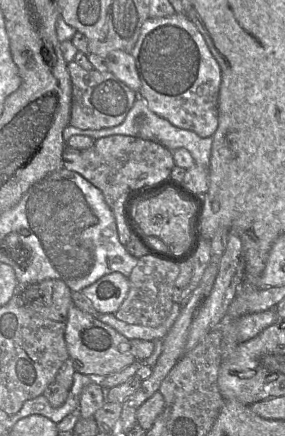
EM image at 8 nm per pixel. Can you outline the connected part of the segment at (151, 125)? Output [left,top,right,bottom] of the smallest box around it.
[62,96,213,170]

